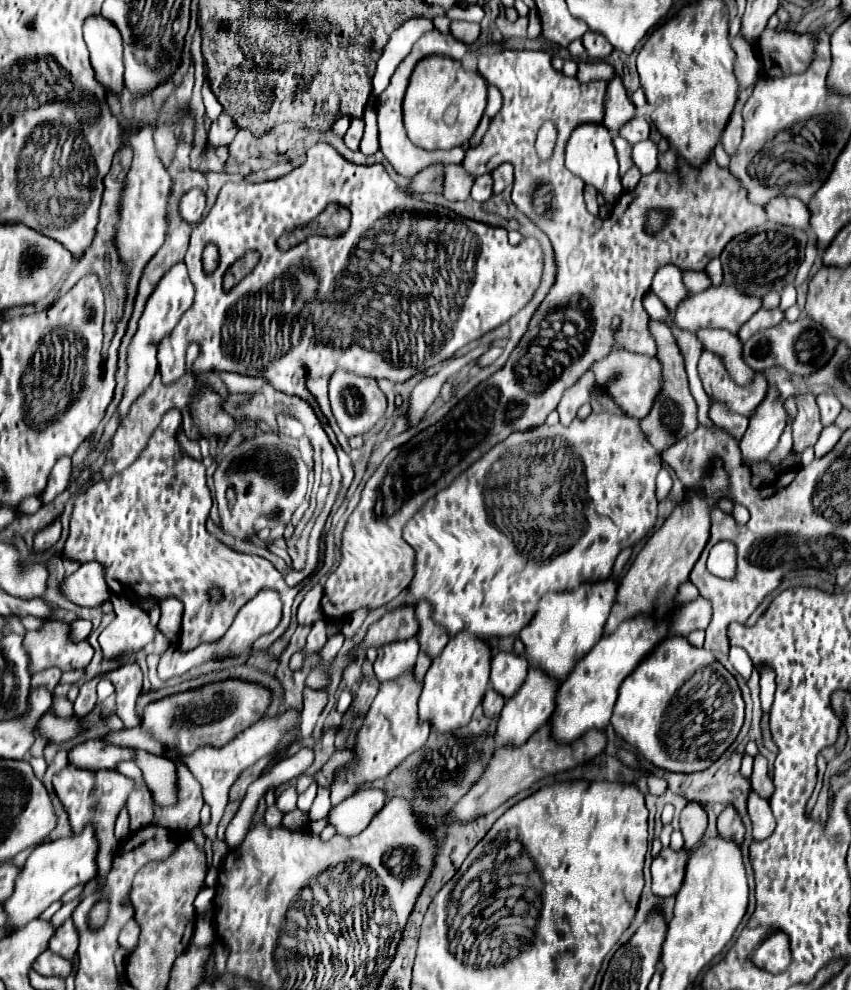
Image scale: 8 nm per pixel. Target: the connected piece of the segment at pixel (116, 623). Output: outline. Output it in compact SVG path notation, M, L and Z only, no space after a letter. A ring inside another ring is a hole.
M115 593L109 601L115 607L115 619L101 631L99 637L103 657L113 659L121 653L139 651L153 641L159 629L149 621L149 615L135 601Z

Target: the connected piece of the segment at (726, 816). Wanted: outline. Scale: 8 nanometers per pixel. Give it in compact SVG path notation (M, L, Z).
M727 807L719 815L719 819L717 819L717 831L719 831L721 839L729 839L729 841L741 845L743 835L745 835L745 827L743 827L743 823L741 823L741 819L735 813L733 807Z

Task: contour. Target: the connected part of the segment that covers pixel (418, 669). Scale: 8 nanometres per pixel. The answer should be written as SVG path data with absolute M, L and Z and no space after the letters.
M419 652L417 661L414 667L414 675L418 682L423 682L424 676L431 665L432 660L423 652Z

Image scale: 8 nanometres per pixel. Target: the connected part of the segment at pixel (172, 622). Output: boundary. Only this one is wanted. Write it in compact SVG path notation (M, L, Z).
M165 597L159 601L159 607L161 607L161 619L159 619L161 627L159 629L173 641L173 635L179 633L181 629L183 603L177 597Z

